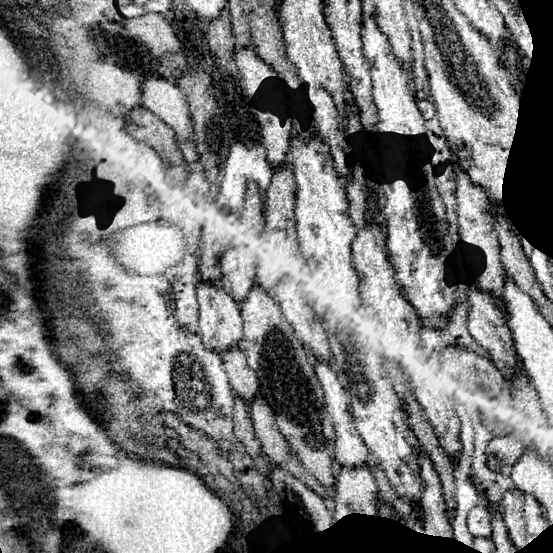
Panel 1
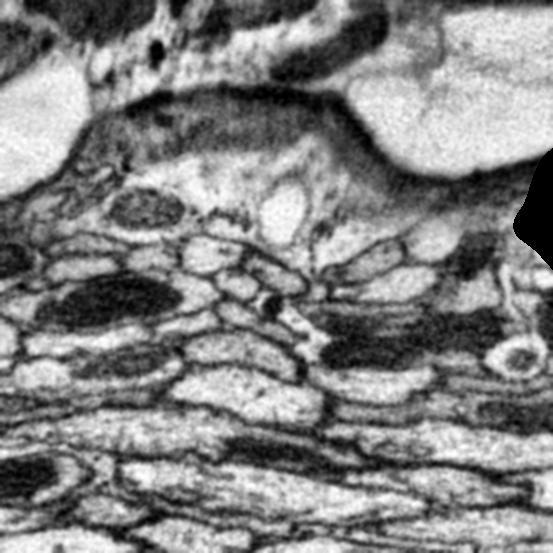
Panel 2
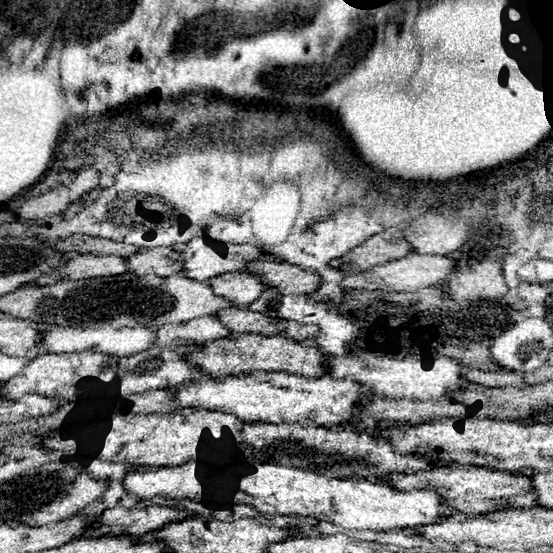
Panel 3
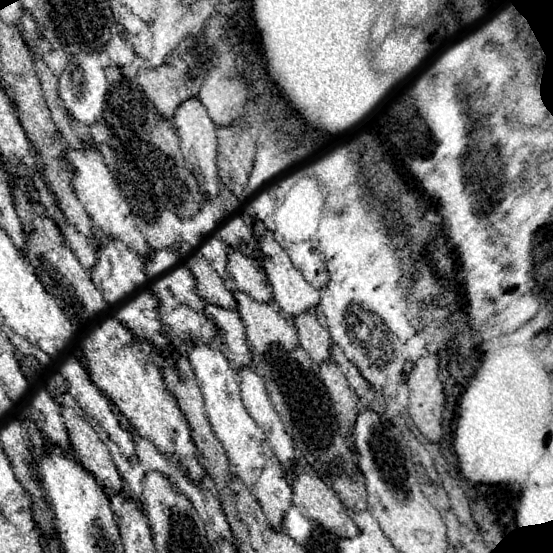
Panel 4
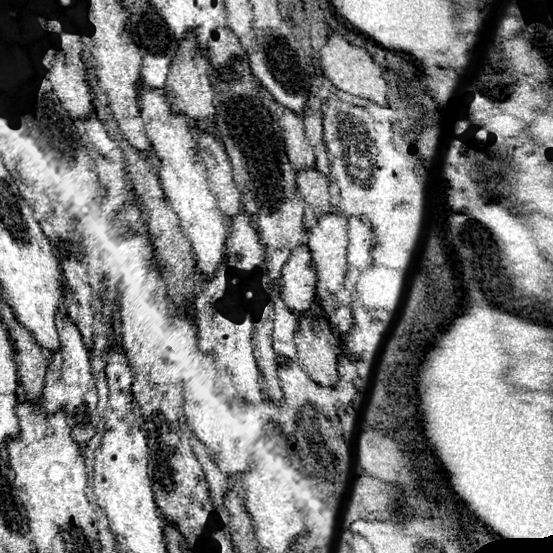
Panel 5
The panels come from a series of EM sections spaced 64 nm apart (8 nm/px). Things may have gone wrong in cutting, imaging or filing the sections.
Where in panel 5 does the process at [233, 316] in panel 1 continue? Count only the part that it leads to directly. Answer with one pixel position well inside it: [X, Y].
[327, 241]

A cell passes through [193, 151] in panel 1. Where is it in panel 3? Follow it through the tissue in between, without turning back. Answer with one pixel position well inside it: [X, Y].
[420, 270]

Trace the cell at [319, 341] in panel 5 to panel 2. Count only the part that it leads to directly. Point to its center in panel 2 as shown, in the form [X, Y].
[287, 283]

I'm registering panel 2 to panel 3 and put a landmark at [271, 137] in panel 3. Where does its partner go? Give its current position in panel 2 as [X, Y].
[276, 132]

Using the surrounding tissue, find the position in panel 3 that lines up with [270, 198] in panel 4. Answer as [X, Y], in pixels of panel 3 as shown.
[298, 231]

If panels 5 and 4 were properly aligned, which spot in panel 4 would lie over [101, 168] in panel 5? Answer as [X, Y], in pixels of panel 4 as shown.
[190, 481]

